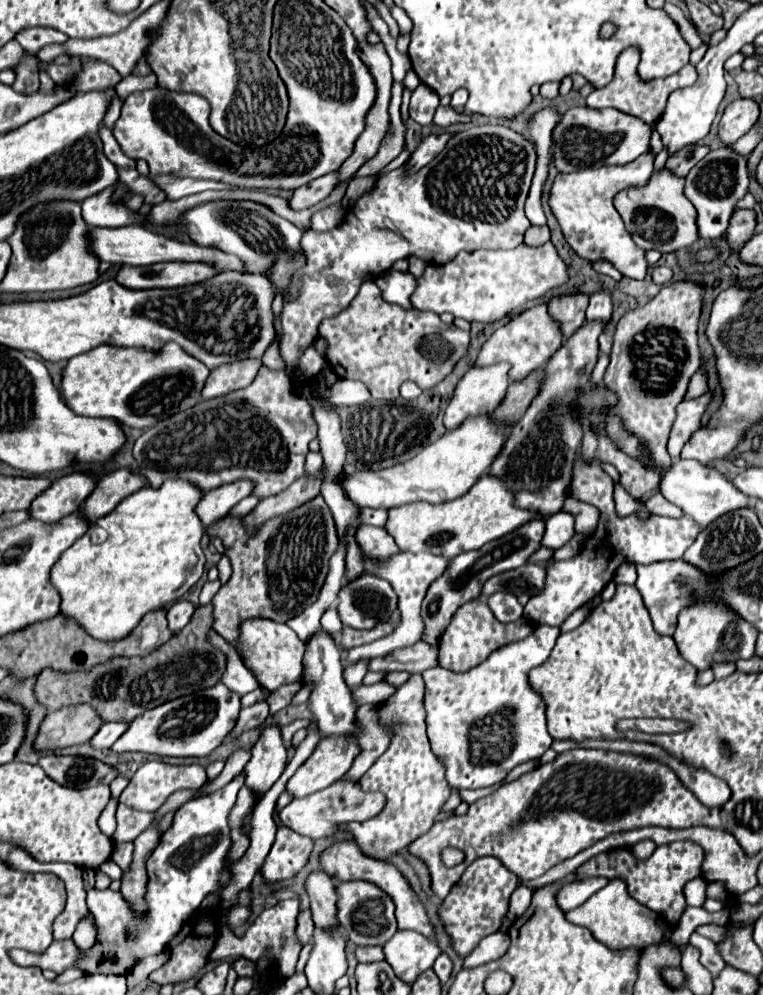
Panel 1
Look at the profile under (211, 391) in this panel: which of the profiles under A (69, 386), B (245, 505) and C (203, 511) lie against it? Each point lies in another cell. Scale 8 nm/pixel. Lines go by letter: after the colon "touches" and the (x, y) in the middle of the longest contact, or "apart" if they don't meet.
A: touches (204, 384)
B: apart
C: apart

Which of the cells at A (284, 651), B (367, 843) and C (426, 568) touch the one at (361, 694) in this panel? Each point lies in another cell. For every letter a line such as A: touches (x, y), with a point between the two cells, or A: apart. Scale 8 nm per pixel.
A: apart
B: touches (389, 696)
C: apart

